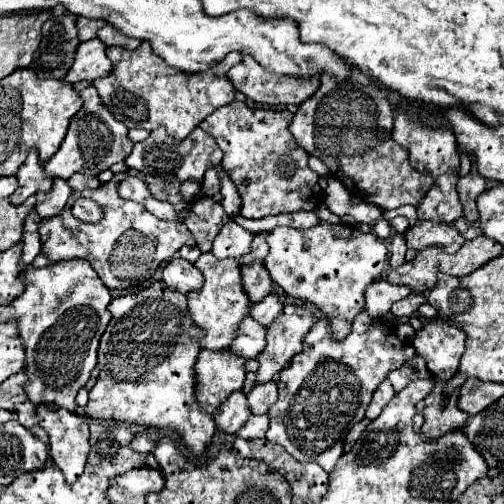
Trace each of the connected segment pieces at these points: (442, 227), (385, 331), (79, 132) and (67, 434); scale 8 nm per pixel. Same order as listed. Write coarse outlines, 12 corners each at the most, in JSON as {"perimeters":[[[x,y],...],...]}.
{"perimeters":[[[418,222],[406,232],[414,250],[456,254],[464,238],[452,224]],[[318,318],[280,372],[266,440],[326,472],[410,340]],[[96,88],[80,90],[60,150],[46,176],[98,176],[124,162],[128,128],[102,104]],[[38,408],[68,484],[84,472],[88,418]]]}

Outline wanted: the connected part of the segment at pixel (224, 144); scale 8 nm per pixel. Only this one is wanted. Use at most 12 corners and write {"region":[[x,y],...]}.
{"region":[[234,100],[200,124],[244,218],[324,202],[292,114]]}

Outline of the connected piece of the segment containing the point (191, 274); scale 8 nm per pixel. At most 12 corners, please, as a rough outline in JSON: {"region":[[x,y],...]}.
{"region":[[176,256],[162,282],[176,292],[200,290],[204,278],[194,264]]}

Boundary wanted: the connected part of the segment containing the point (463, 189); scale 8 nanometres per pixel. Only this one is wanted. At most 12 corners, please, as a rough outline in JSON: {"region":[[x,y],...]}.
{"region":[[476,172],[458,180],[462,216],[478,220],[476,198],[486,180]]}

